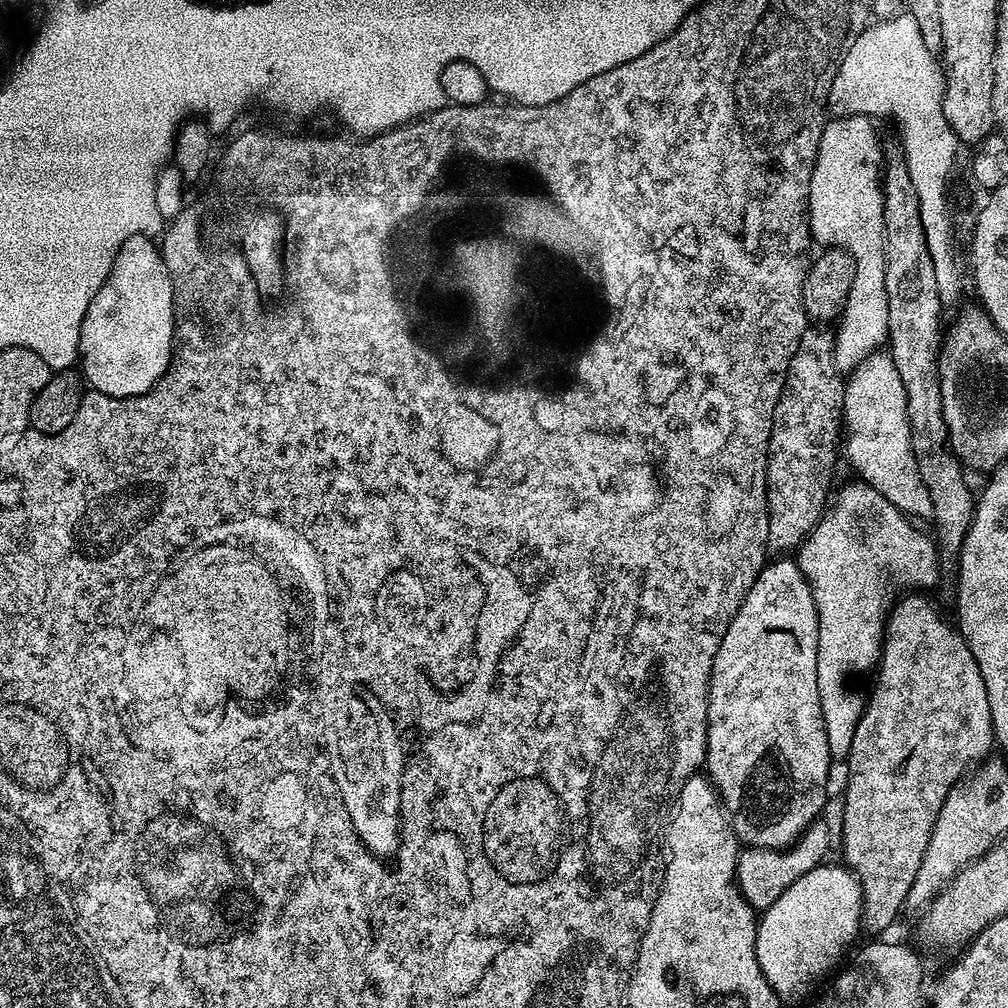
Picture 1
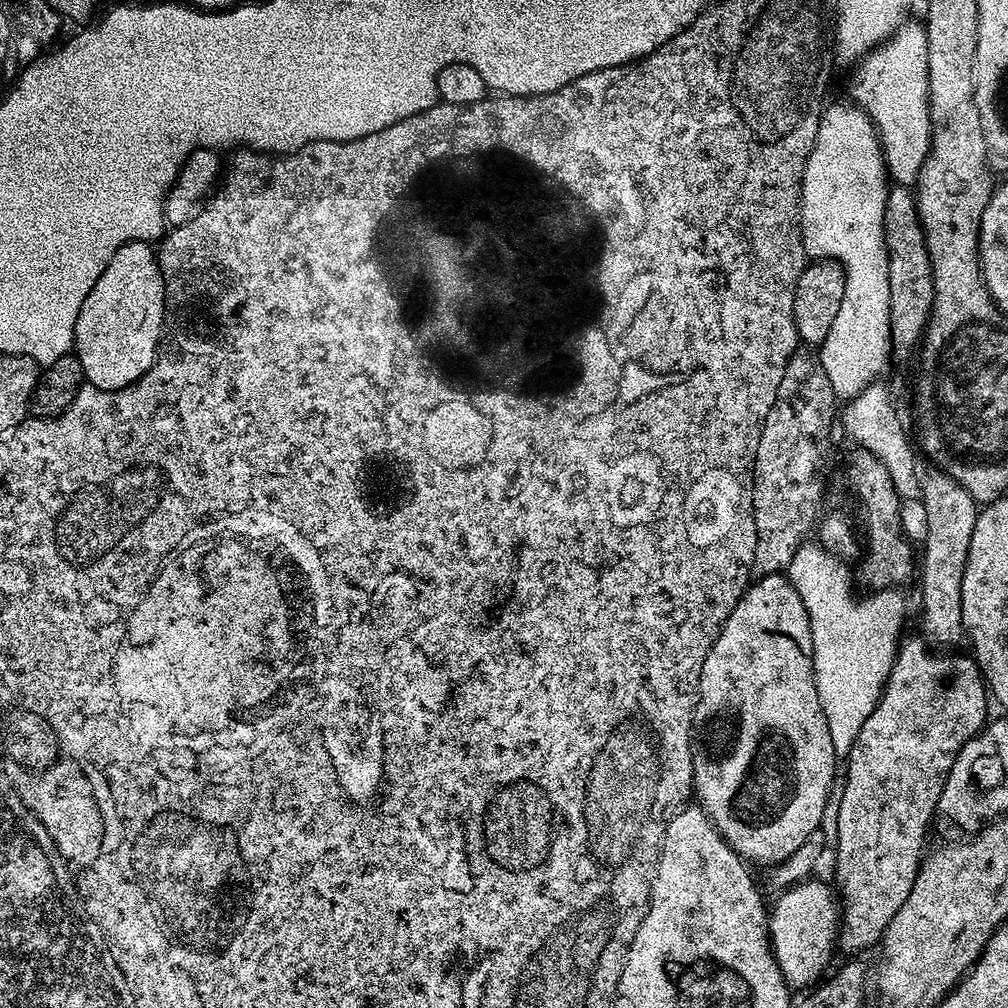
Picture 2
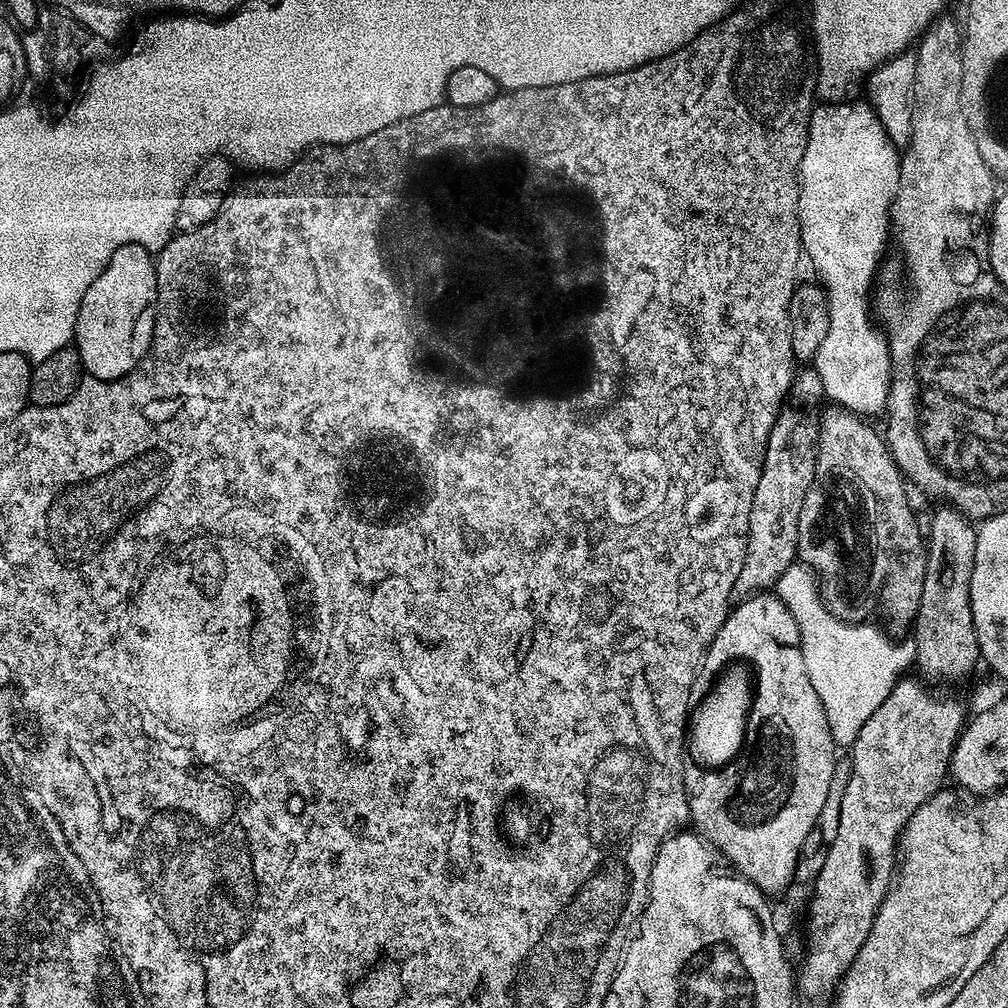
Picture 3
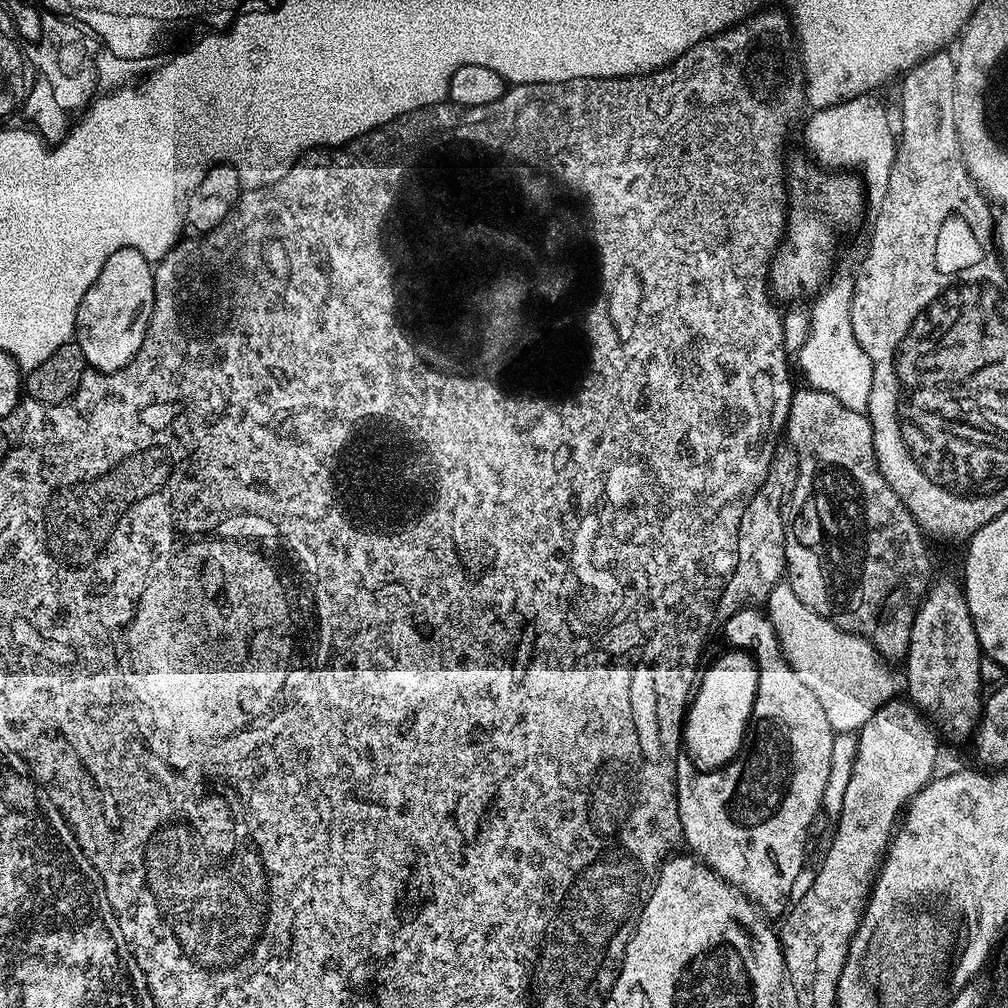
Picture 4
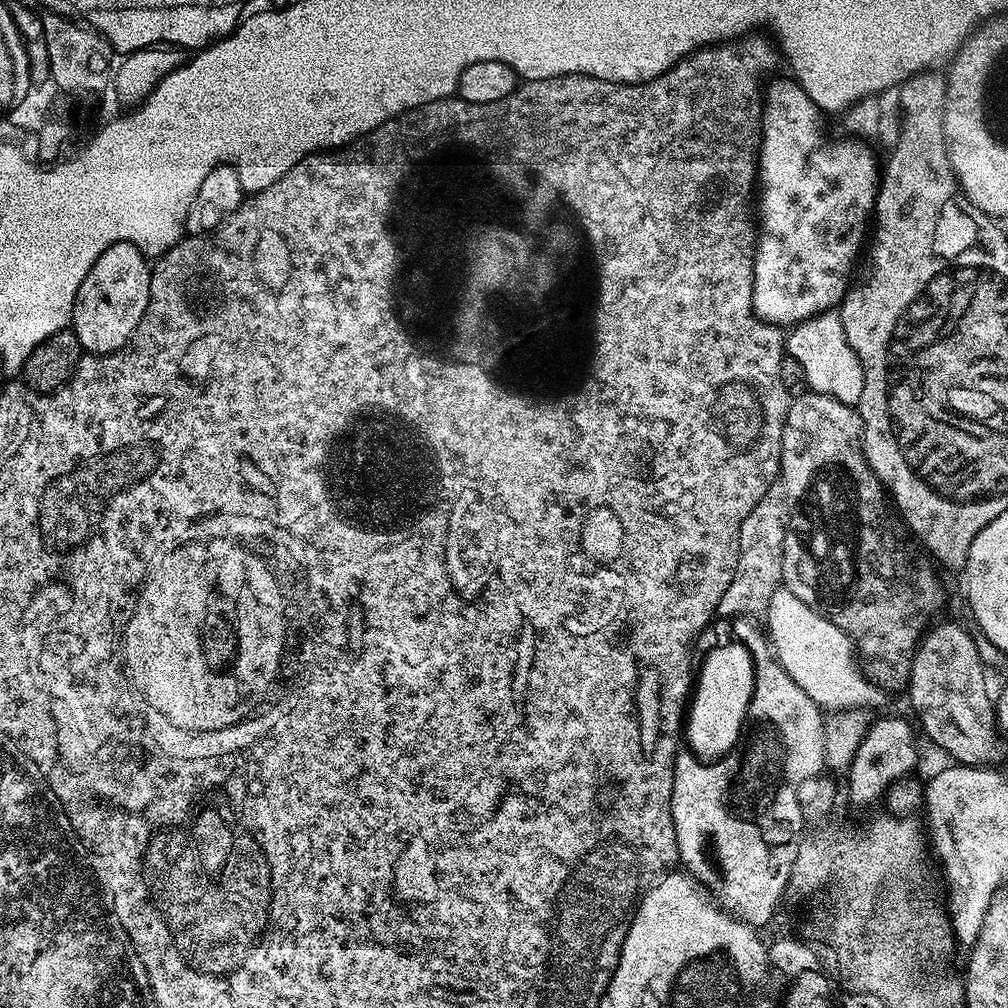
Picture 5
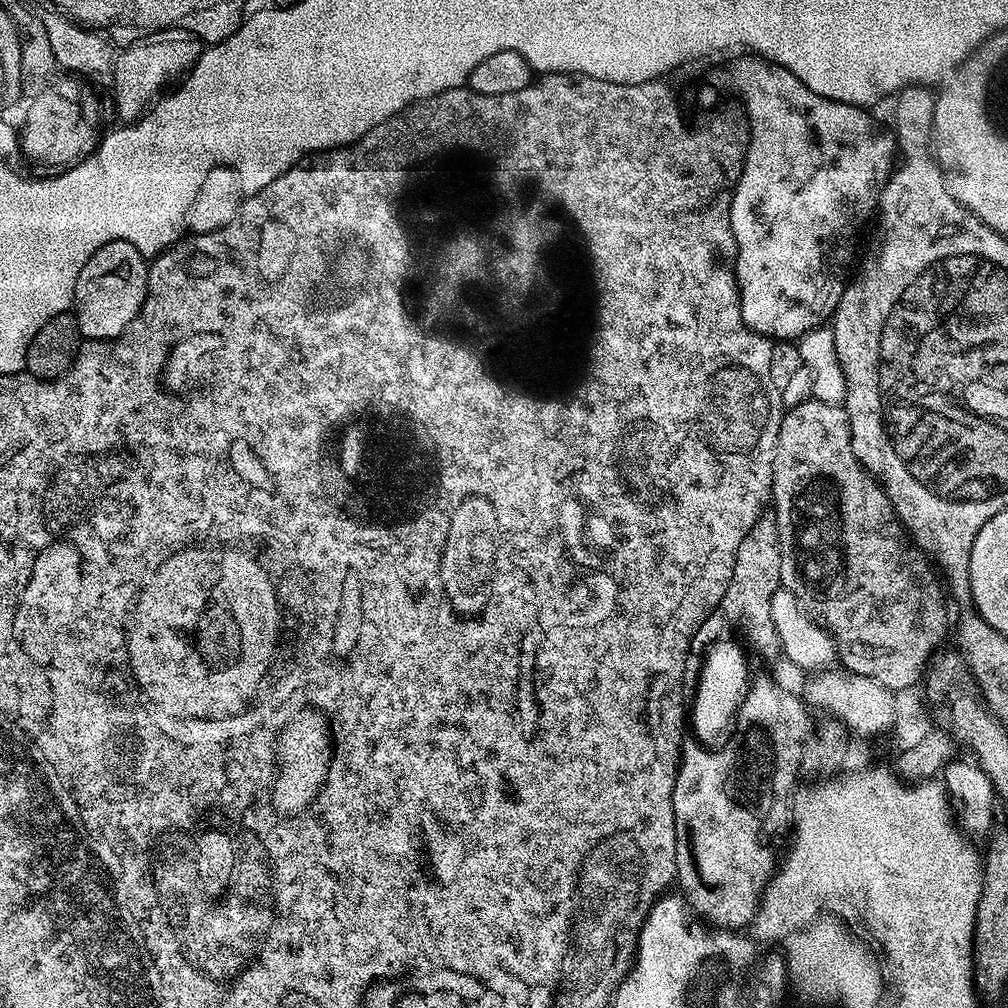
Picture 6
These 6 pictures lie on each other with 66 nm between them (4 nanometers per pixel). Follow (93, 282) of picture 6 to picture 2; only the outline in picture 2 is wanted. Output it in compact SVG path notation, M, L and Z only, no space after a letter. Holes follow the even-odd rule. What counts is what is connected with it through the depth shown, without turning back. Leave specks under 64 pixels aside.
M147 240L126 242L110 258L90 294L86 294L74 326L74 354L80 359L85 381L102 390L118 390L141 380L156 360L165 331L164 275L160 272L157 249Z

